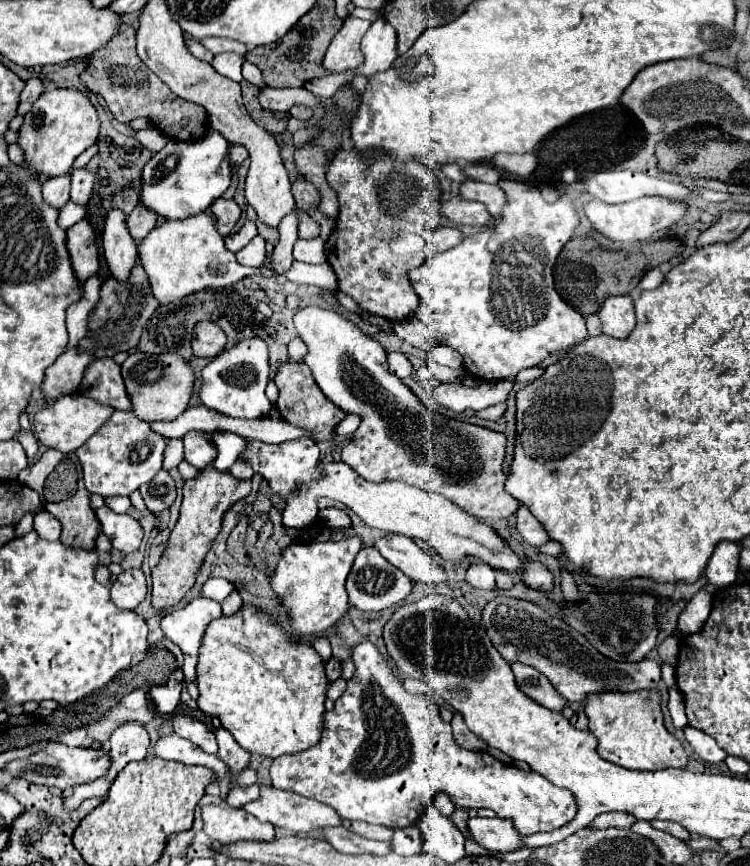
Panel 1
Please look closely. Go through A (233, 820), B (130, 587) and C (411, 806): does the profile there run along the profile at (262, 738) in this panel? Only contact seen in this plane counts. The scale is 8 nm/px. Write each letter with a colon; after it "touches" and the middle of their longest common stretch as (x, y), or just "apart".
A: apart
B: apart
C: touches (310, 746)

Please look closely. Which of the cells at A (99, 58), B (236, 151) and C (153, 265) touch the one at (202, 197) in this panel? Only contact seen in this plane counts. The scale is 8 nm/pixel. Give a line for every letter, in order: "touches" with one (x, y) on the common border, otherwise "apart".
A: touches (190, 140)
B: touches (228, 158)
C: touches (184, 218)

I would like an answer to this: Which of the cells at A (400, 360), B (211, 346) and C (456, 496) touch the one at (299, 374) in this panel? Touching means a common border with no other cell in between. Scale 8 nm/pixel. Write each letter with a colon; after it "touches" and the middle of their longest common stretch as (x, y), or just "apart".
A: apart
B: apart
C: touches (321, 389)

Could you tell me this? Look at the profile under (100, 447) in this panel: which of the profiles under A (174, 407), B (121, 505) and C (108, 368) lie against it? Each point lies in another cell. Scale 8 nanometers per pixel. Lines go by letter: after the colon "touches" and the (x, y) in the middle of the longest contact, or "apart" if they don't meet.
A: touches (139, 418)
B: touches (116, 495)
C: touches (123, 410)

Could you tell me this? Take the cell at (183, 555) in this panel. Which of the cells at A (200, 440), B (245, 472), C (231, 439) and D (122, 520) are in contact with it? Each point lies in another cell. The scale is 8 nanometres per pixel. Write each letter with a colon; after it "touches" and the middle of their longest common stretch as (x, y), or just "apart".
A: touches (206, 466)
B: touches (237, 477)
C: touches (218, 470)
D: apart

